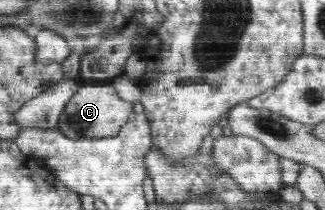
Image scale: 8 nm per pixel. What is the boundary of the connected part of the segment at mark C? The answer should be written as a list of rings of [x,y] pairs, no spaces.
[[[109,84],[79,85],[70,95],[69,101],[66,101],[56,131],[73,139],[114,137],[133,113],[133,103],[121,99]]]

